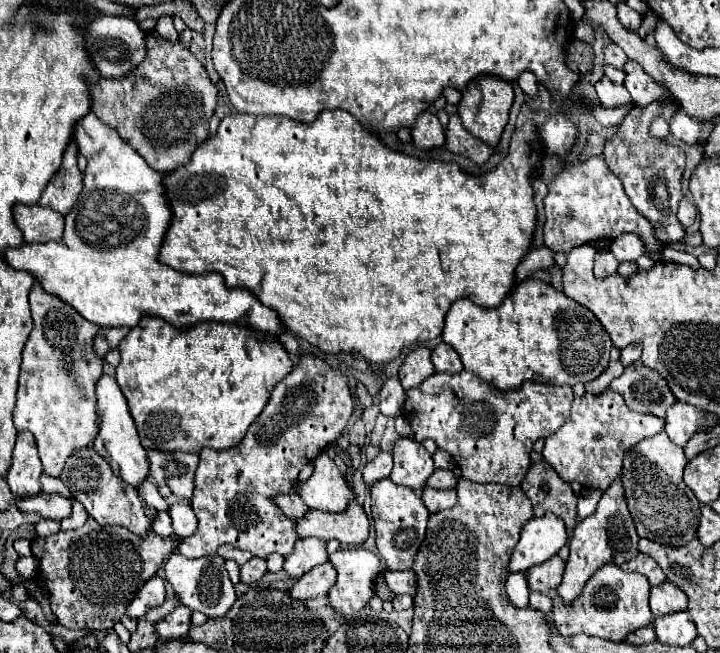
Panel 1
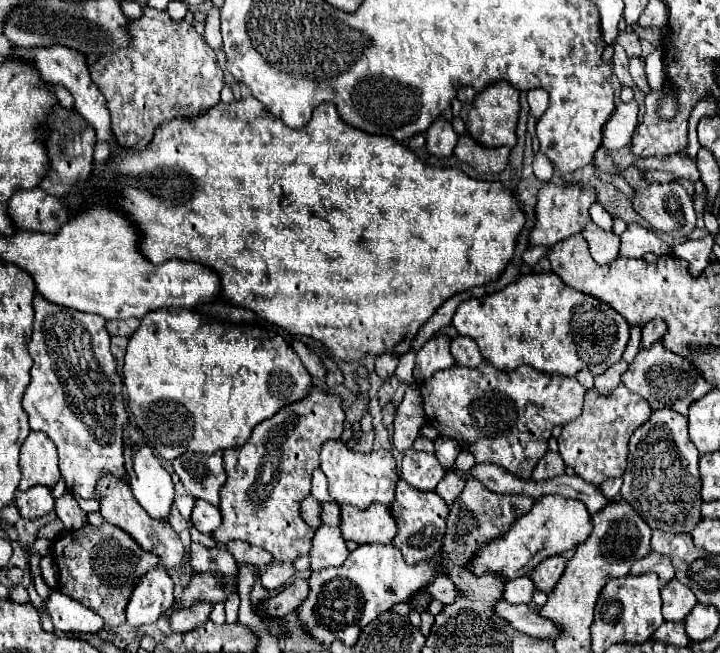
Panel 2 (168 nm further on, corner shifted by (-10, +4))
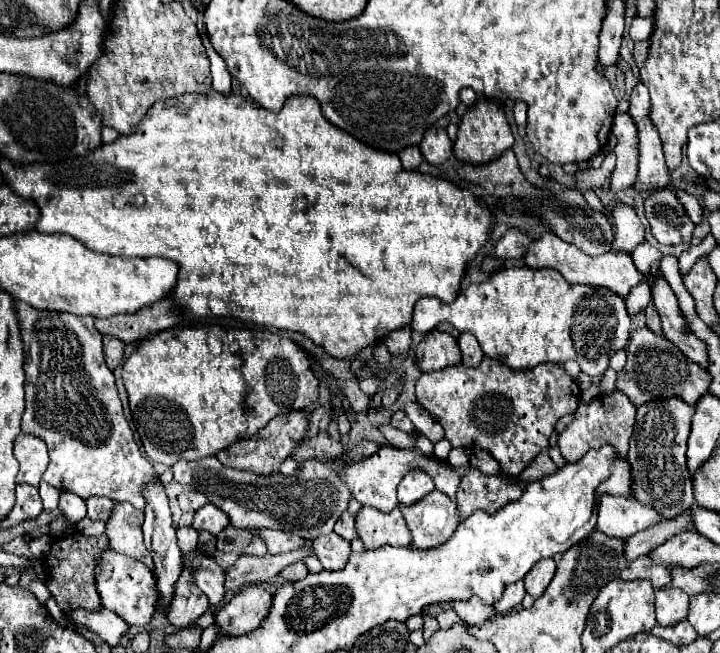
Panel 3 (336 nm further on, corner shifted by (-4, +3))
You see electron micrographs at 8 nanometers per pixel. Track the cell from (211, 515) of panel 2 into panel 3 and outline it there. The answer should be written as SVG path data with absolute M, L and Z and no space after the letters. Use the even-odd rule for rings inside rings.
M206 503L204 507L200 507L196 513L194 513L194 519L192 519L192 527L196 531L208 531L212 535L218 535L224 527L228 527L228 515L224 511L220 511L218 507L214 507L212 503Z

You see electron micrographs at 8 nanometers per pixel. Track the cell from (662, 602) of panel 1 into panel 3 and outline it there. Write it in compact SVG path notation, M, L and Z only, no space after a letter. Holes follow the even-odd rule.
M668 585L656 589L656 621L664 627L684 621L688 615L688 601L690 597L676 587Z

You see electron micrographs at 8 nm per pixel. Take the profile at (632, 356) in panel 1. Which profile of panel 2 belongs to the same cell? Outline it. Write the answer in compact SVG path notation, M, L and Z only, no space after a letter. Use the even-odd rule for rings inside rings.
M654 318L654 320L646 322L642 328L642 346L650 346L650 344L658 342L664 334L666 334L666 322L664 320Z

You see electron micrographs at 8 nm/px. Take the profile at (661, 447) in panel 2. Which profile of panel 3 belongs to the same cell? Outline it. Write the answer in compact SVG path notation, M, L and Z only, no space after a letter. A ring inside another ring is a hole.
M676 397L638 407L630 451L626 455L632 475L632 497L644 505L656 507L662 515L676 517L694 505L692 475L686 465L686 439L692 415L694 405L686 405Z

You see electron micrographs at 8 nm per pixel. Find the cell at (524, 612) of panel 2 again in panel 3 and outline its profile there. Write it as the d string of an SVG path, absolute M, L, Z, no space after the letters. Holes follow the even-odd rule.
M482 599L456 601L456 603L450 603L450 607L458 613L460 619L472 625L484 623L484 619L492 619L492 615L496 615L496 609L492 605L486 605Z

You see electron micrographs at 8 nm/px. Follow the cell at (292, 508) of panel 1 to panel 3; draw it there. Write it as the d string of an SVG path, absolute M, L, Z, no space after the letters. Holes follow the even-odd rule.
M346 511L346 513L336 521L334 531L336 531L342 539L346 539L346 541L356 539L356 531L354 531L354 515Z

